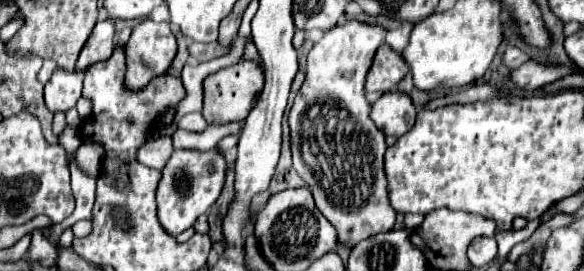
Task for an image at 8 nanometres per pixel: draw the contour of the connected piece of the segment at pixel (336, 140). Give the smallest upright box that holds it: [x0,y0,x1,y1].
[290,20,396,248]

